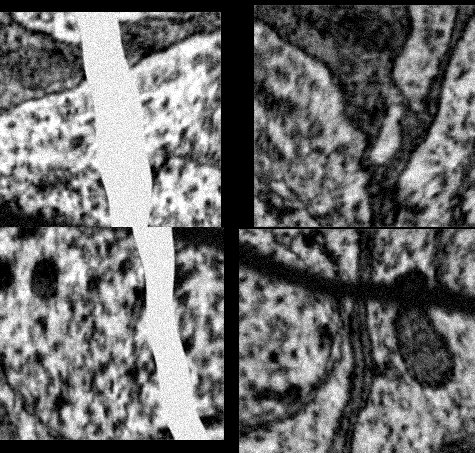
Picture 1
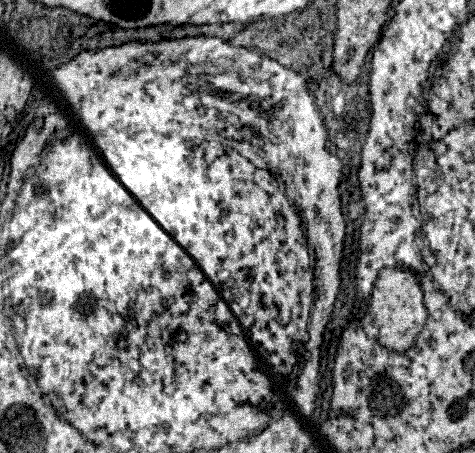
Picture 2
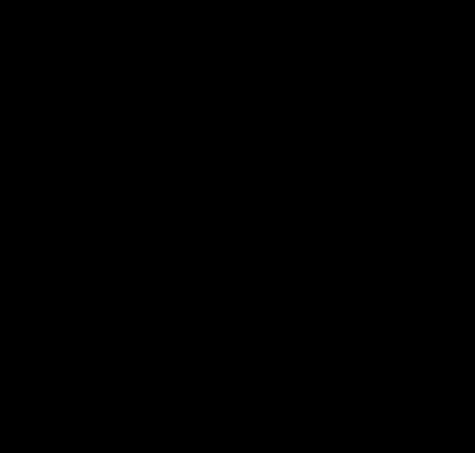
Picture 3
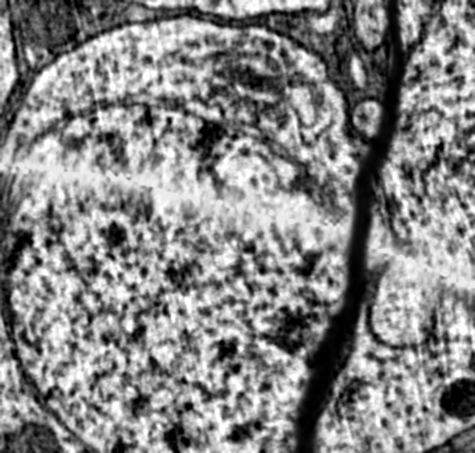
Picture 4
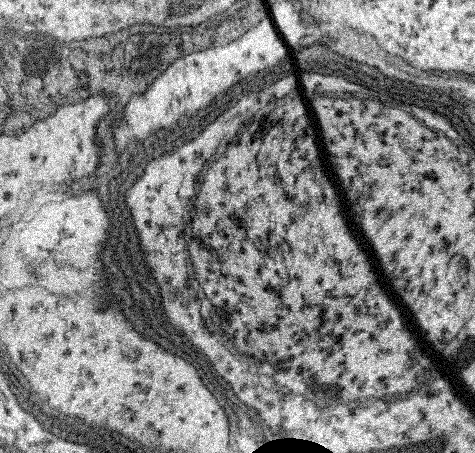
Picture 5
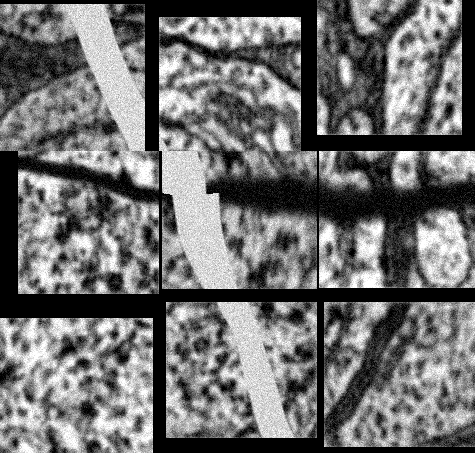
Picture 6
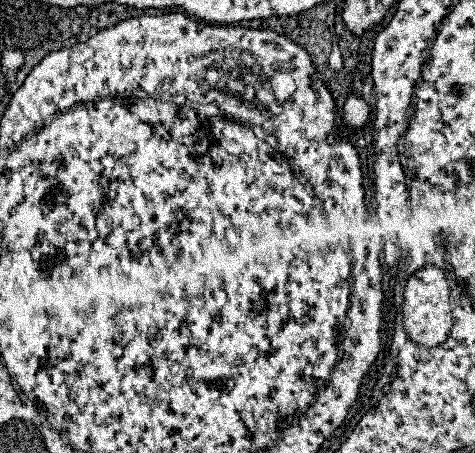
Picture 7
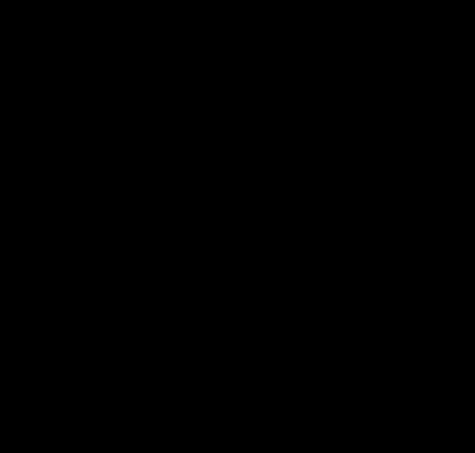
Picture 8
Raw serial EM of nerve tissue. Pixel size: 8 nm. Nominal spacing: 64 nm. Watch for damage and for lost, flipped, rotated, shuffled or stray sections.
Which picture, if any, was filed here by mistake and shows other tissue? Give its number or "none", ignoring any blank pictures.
5

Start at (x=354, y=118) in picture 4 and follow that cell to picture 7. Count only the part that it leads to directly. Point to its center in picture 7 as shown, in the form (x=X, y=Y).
(x=357, y=111)

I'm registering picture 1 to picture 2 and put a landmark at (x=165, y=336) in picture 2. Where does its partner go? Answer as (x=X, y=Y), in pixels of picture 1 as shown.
(x=130, y=298)

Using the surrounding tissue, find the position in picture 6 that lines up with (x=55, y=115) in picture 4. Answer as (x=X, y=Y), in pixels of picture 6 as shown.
(x=27, y=142)

